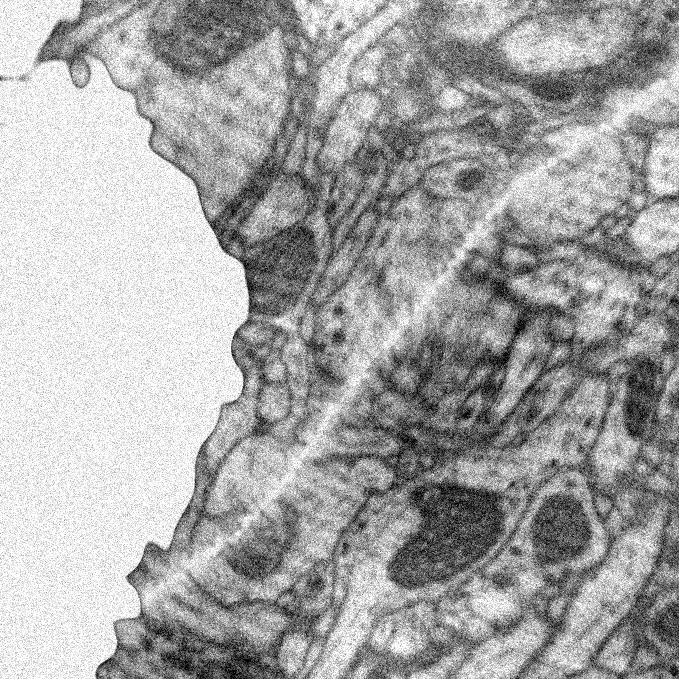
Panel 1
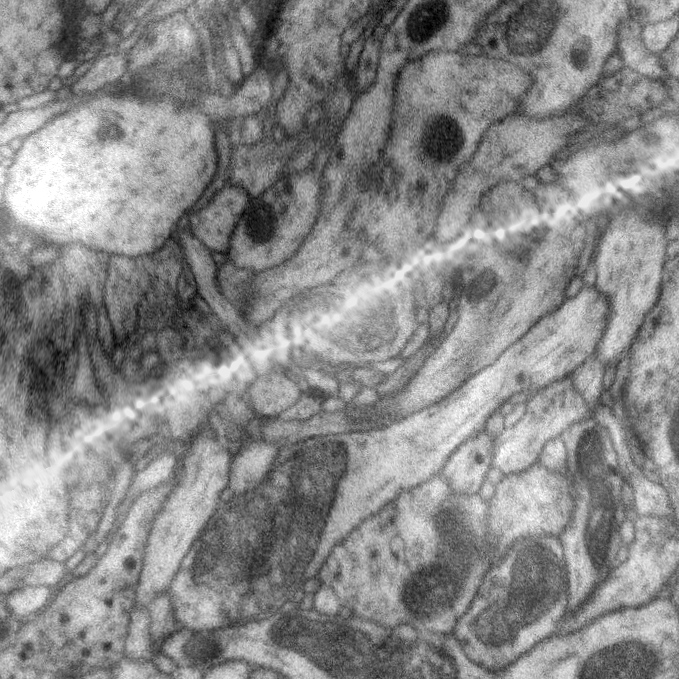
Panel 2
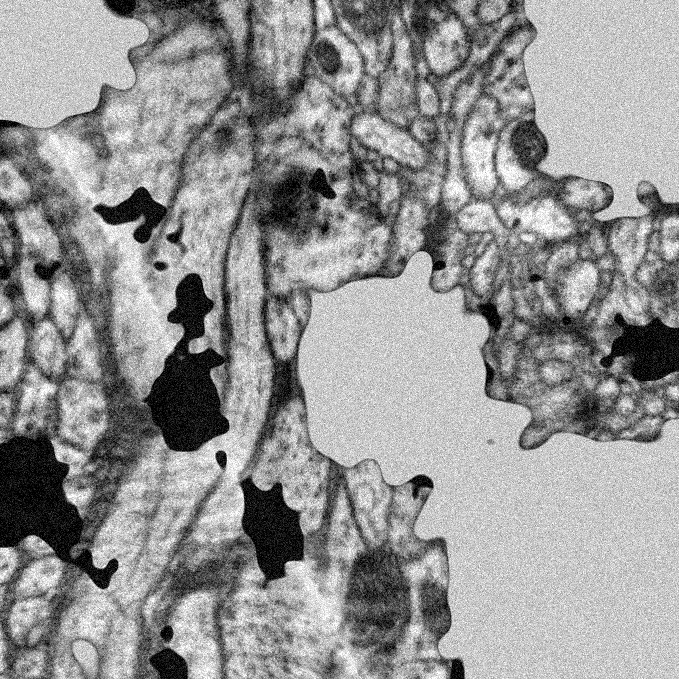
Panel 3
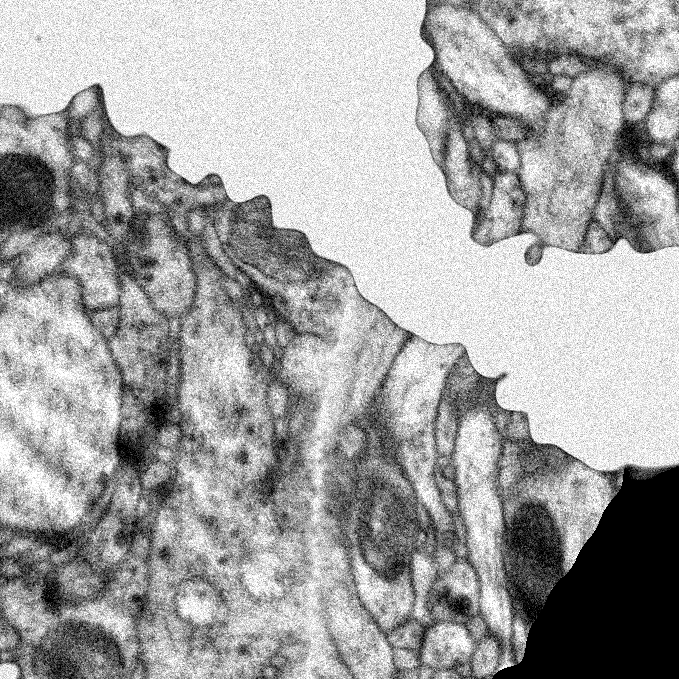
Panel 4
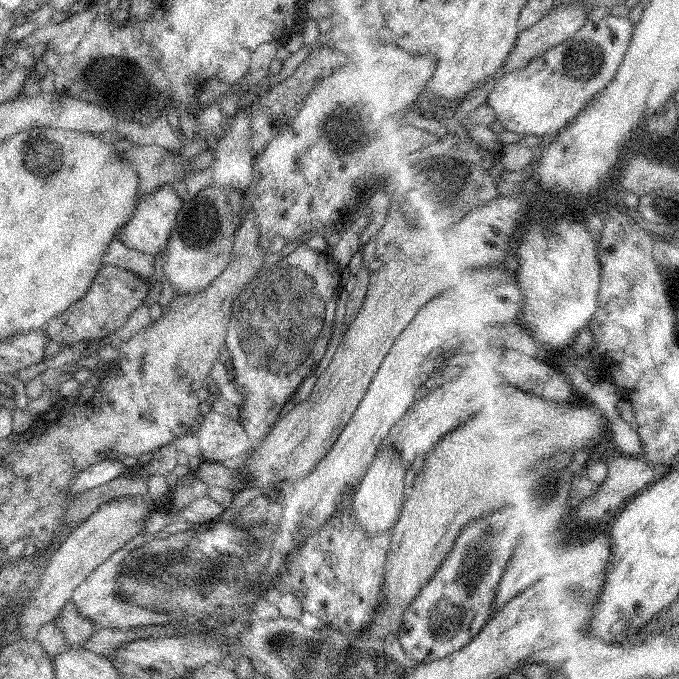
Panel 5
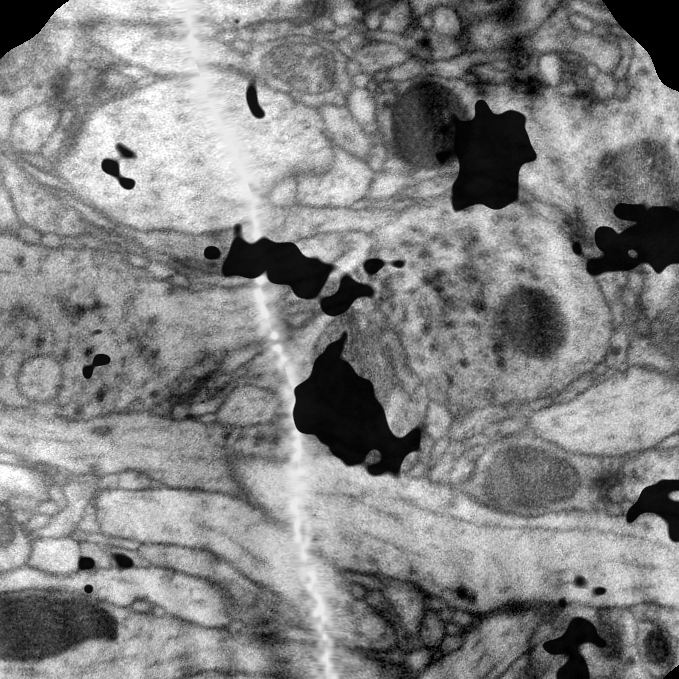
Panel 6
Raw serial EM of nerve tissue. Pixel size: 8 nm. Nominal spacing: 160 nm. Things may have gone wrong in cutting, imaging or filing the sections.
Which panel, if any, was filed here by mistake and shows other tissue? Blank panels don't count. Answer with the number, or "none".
3

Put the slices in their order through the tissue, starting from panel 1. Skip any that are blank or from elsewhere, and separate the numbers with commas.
1, 2, 5, 4, 6

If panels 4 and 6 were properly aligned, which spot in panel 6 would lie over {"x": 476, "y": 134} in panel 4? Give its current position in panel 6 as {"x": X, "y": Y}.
{"x": 448, "y": 620}

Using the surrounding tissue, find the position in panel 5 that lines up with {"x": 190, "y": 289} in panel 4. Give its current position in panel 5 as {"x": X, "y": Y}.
{"x": 184, "y": 306}

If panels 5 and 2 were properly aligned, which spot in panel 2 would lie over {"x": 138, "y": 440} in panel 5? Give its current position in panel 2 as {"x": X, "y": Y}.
{"x": 188, "y": 411}

